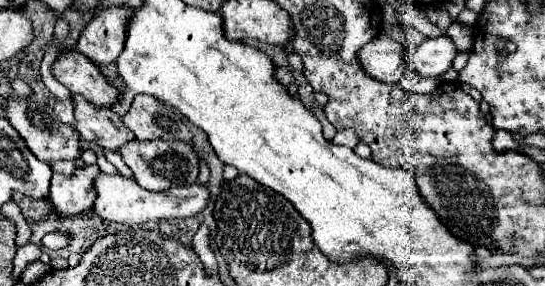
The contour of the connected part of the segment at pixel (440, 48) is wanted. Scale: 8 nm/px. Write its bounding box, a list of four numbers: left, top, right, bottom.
[409,35,457,77]

